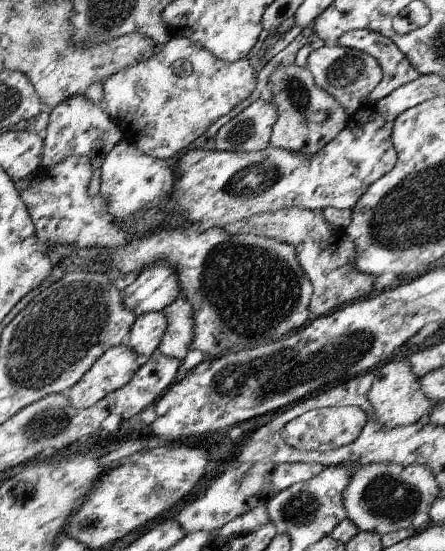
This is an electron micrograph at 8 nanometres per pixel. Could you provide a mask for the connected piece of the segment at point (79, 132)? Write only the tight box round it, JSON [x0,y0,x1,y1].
[42,95,122,196]

